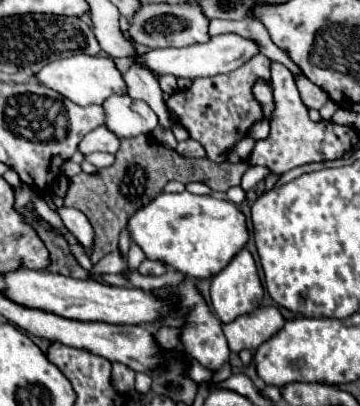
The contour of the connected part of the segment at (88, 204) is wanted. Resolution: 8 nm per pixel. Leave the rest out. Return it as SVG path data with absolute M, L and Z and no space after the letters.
M139 135L133 139L123 139L117 151L117 161L111 167L101 169L99 175L79 173L71 177L69 191L65 195L65 207L75 207L83 211L89 223L93 225L95 239L93 239L93 249L89 253L91 253L91 261L97 263L107 253L117 251L119 233L121 229L125 229L129 215L133 215L133 211L137 211L153 197L157 197L163 191L165 183L173 179L183 181L185 185L191 181L201 181L209 185L215 193L225 193L229 187L241 183L241 177L247 169L249 169L247 161L213 163L209 159L181 157L177 151L167 149L159 143L147 143L145 135Z

